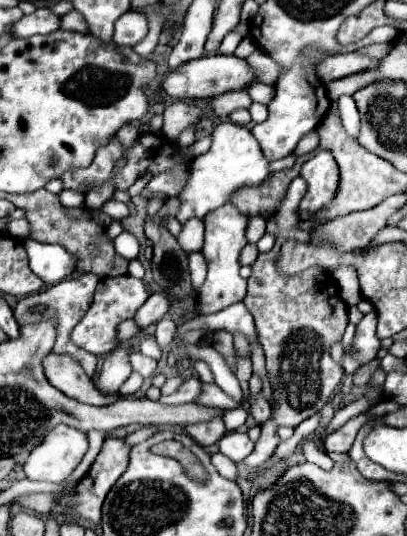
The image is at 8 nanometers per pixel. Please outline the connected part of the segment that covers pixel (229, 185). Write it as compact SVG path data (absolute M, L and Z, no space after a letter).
M221 122L213 130L213 144L209 152L197 156L189 164L189 180L179 194L181 208L177 214L179 222L187 222L189 218L203 220L209 212L215 212L219 206L227 204L231 196L245 186L257 186L265 180L267 174L291 168L297 157L289 155L283 159L267 162L255 136L245 126L237 126L233 122Z

